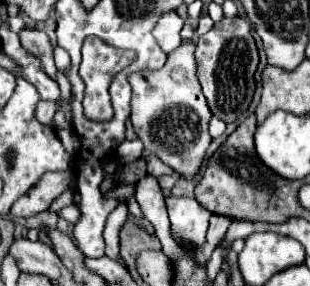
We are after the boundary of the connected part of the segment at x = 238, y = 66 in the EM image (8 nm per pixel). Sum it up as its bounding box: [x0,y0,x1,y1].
[196,17,258,123]

